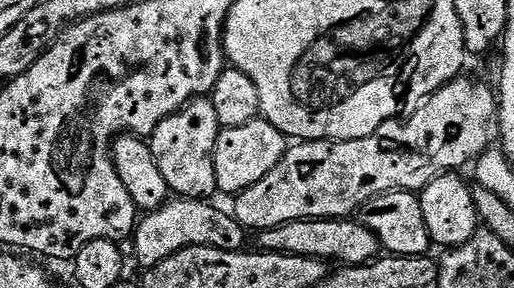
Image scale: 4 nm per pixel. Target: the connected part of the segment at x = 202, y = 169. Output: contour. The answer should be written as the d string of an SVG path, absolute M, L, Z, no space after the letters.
M194 97L187 106L168 115L148 140L149 147L155 153L159 173L167 177L167 185L174 196L183 199L208 200L209 195L218 194L215 181L215 145L222 131L219 117L215 117L215 105L212 98Z

